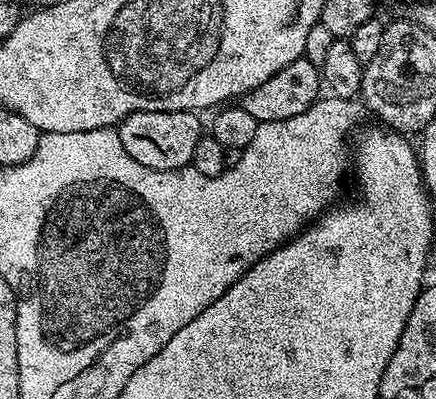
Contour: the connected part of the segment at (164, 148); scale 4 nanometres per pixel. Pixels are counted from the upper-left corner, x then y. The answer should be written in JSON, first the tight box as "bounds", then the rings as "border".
{"bounds":[118,111,202,171],"border":[[[135,111],[118,124],[122,149],[155,171],[183,171],[194,157],[194,145],[198,145],[202,134],[201,116],[195,111]]]}

